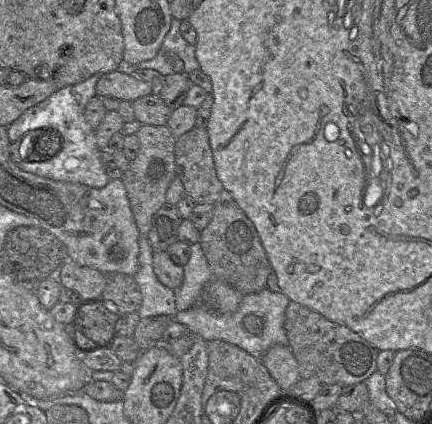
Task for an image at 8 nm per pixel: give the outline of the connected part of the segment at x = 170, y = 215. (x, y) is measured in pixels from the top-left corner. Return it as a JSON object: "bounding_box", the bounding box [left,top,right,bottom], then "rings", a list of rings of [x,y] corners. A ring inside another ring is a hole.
{"bounding_box":[146,202,181,252],"rings":[[[167,202],[153,215],[146,238],[154,252],[167,251],[171,244],[179,241],[178,228],[181,221],[176,206]]]}

